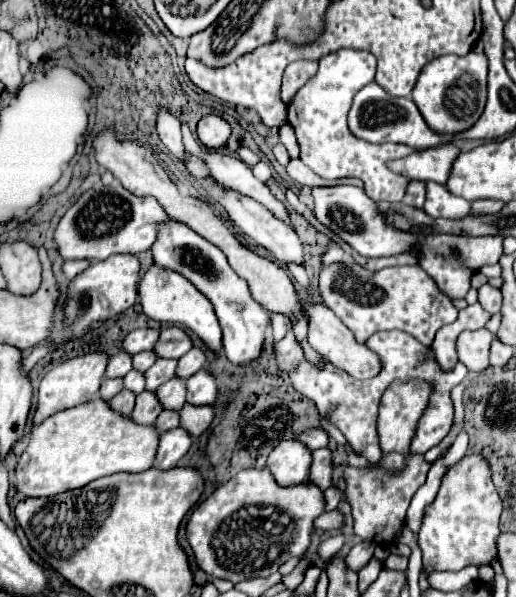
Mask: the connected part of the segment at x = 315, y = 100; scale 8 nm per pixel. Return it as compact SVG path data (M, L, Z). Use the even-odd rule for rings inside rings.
M341 49L333 52L319 60L318 74L312 76L312 80L308 80L298 94L292 98L292 102L288 104L288 124L294 128L298 144L300 144L300 160L310 166L318 176L326 178L326 180L338 180L338 178L346 178L346 176L354 176L360 178L364 182L364 190L368 192L368 196L376 202L380 200L388 200L388 202L400 202L406 194L406 186L412 182L410 178L396 174L388 168L390 160L398 160L404 158L412 152L416 152L416 148L398 144L398 148L394 148L392 144L370 144L364 142L360 138L356 138L346 124L346 116L348 110L352 106L352 98L354 94L364 88L368 82L374 80L376 74L376 58L374 55L365 50Z

